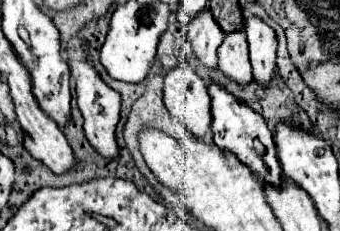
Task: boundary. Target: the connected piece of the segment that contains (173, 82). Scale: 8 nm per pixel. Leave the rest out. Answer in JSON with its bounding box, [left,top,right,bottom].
[163,63,211,143]

